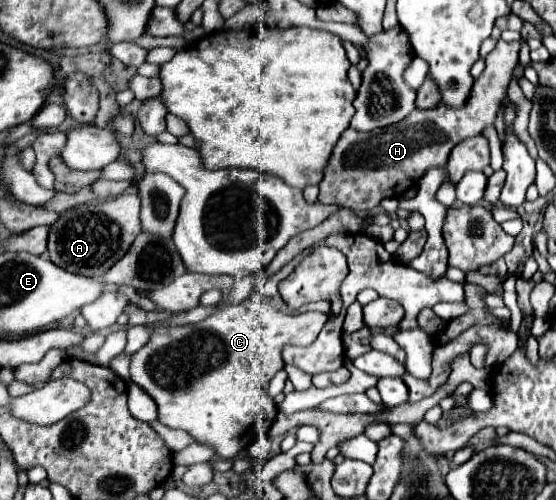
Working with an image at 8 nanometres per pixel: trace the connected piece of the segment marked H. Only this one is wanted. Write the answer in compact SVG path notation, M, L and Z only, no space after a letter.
M498 40L498 46L486 56L486 70L474 82L470 102L466 102L462 110L448 110L448 106L438 104L430 110L414 110L402 122L382 130L356 132L348 128L332 150L324 170L324 180L320 182L318 202L346 206L354 212L368 212L376 208L382 198L402 198L428 168L446 164L448 154L456 144L480 134L484 126L494 122L502 98L506 100L506 88L512 80L512 72L518 66L520 44L522 40Z

